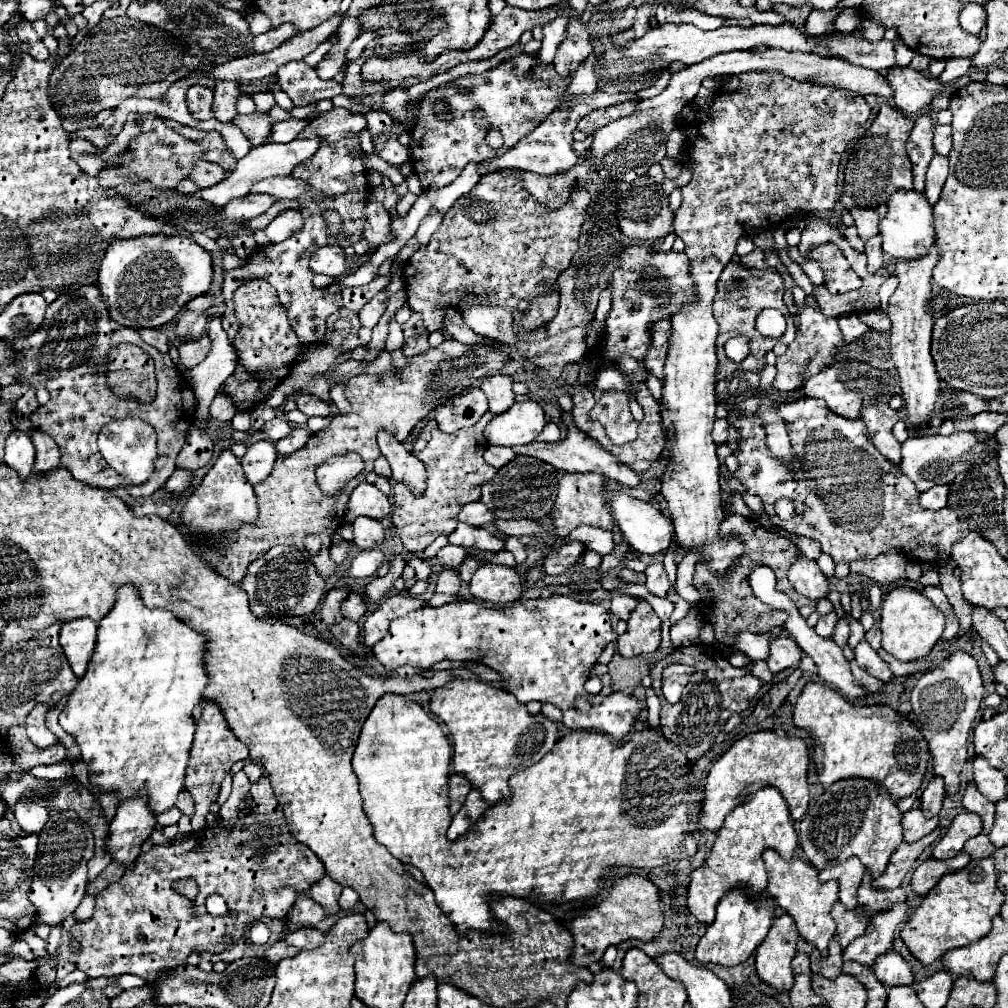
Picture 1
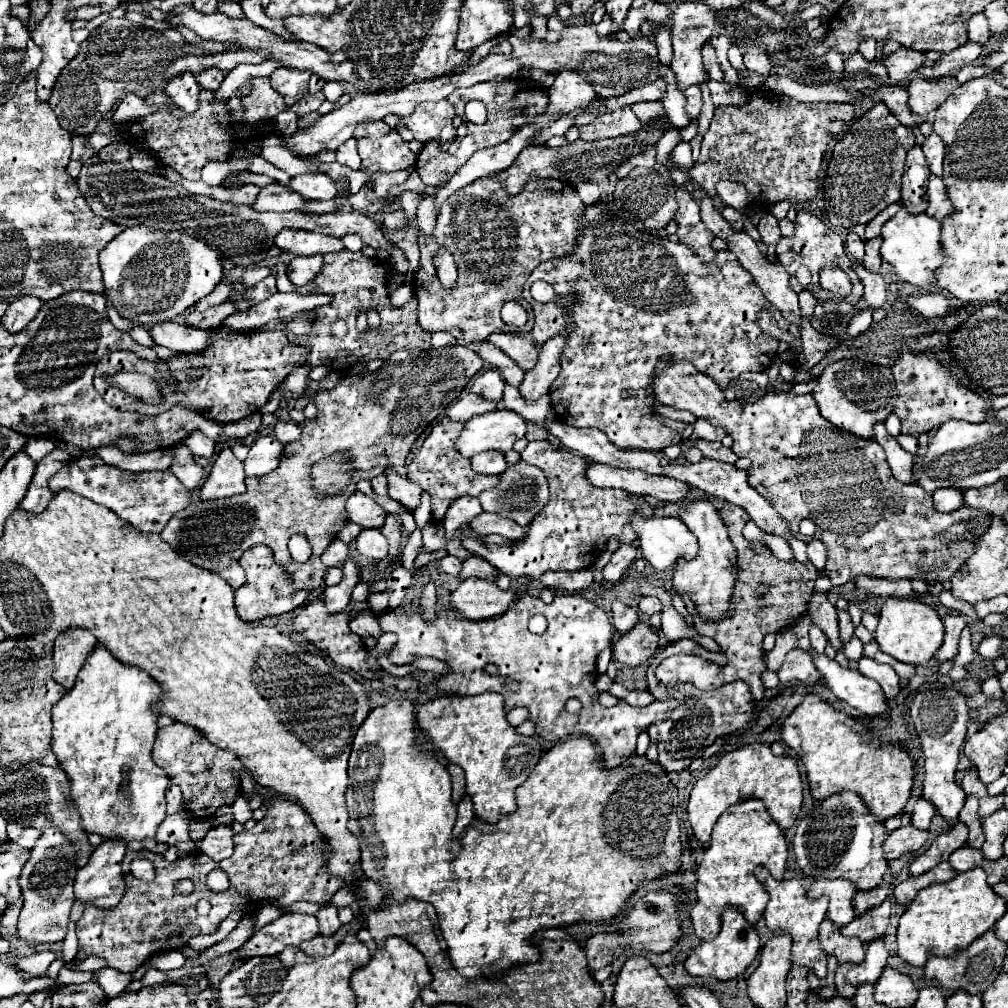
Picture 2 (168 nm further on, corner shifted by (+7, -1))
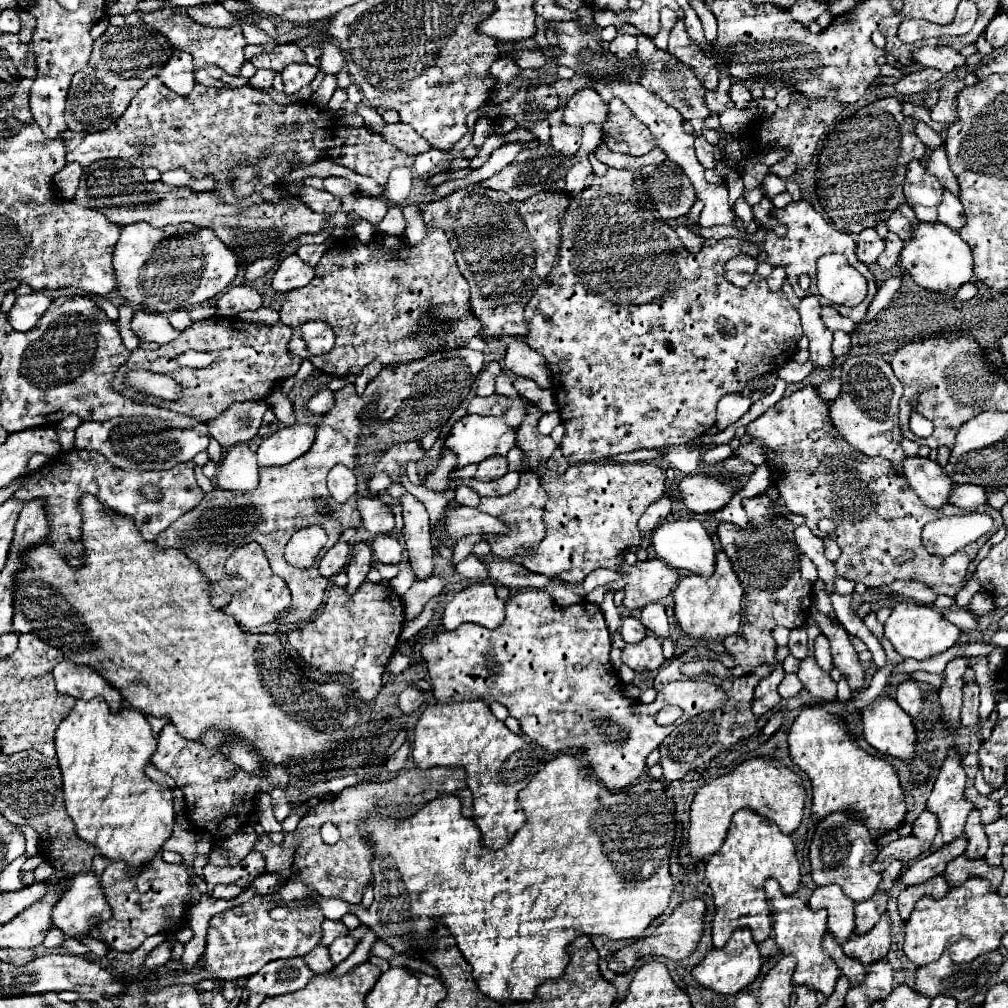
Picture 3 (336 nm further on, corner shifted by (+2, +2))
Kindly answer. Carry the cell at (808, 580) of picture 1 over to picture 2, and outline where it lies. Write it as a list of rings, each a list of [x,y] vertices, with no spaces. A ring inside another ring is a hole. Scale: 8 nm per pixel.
[[[812,594],[808,606],[810,606],[808,616],[812,618],[812,624],[818,626],[826,634],[826,638],[834,650],[840,650],[844,644],[840,642],[840,634],[838,634],[836,608],[828,602],[826,594]]]

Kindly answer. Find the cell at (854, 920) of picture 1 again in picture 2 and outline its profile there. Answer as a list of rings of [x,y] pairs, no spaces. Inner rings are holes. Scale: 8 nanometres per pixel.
[[[832,922],[820,924],[820,948],[828,956],[836,956],[838,964],[844,962],[862,962],[864,960],[864,944],[856,942],[856,938],[844,938]]]

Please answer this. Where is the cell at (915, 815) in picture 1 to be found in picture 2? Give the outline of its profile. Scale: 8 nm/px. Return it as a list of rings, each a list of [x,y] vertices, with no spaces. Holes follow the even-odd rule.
[[[902,826],[888,834],[884,842],[884,854],[888,860],[896,860],[908,852],[916,852],[926,844],[928,836],[930,834],[926,830],[916,830],[914,826]]]

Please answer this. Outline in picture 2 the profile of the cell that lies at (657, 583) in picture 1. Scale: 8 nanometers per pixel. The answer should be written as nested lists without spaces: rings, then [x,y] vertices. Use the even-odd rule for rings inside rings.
[[[644,596],[644,598],[640,600],[640,604],[638,604],[638,610],[640,610],[642,616],[650,618],[652,614],[656,614],[656,612],[662,610],[662,604],[660,604],[660,600],[654,598],[654,596]]]

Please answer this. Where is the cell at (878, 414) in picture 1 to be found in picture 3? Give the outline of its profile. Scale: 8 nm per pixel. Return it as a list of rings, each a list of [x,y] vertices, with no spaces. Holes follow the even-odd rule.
[[[905,457],[903,459],[903,477],[915,491],[915,495],[929,507],[941,507],[949,501],[949,491],[953,481],[939,467],[939,463],[929,457]]]

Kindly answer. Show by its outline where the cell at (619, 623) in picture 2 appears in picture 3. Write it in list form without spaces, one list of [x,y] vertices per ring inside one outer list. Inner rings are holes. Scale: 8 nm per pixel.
[[[631,615],[623,619],[621,637],[625,639],[625,643],[639,643],[645,635],[647,635],[647,629],[645,629],[645,625],[639,619],[635,619]]]

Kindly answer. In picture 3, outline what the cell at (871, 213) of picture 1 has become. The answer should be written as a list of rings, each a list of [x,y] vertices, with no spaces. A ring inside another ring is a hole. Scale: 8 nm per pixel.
[[[907,203],[899,205],[899,207],[891,213],[891,217],[885,221],[887,229],[889,229],[891,233],[897,233],[903,241],[909,239],[909,235],[911,235],[911,225],[913,225],[913,223],[919,223],[919,219],[915,217],[913,209],[911,209]]]

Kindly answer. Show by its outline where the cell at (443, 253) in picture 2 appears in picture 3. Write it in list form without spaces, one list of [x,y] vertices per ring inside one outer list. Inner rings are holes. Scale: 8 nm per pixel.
[[[429,229],[425,239],[417,245],[409,245],[401,237],[389,237],[389,235],[373,235],[373,239],[363,245],[357,241],[357,237],[341,237],[335,239],[329,251],[321,257],[321,263],[315,267],[315,279],[295,291],[289,291],[279,317],[281,323],[299,329],[307,321],[323,321],[331,325],[337,331],[335,345],[329,353],[307,357],[311,363],[327,375],[343,377],[343,375],[359,375],[363,367],[371,361],[381,361],[383,365],[391,365],[397,361],[413,361],[421,359],[431,351],[437,349],[451,349],[451,347],[463,347],[471,337],[475,337],[479,331],[479,323],[469,315],[469,283],[461,275],[455,257],[453,247],[449,245],[449,239],[445,231]],[[427,295],[453,295],[453,307],[463,307],[463,319],[447,319],[441,323],[433,323],[433,319],[441,317],[441,309],[431,305]]]

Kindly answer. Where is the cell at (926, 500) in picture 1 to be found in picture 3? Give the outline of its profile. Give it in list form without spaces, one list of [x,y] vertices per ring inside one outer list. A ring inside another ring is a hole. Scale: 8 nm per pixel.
[[[955,485],[949,495],[949,503],[965,511],[975,511],[979,505],[987,503],[987,493],[979,485]]]

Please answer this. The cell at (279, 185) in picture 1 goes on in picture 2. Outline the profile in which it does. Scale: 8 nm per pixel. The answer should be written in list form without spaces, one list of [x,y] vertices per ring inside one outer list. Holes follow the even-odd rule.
[[[324,172],[300,174],[300,176],[292,178],[292,182],[288,186],[308,200],[330,200],[338,194],[336,182],[330,176],[326,176]]]

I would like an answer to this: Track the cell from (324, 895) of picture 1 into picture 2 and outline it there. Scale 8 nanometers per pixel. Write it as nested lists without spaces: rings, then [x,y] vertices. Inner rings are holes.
[[[326,906],[326,908],[318,910],[316,918],[318,918],[318,924],[320,924],[320,934],[322,936],[332,936],[340,928],[338,910],[334,906]]]

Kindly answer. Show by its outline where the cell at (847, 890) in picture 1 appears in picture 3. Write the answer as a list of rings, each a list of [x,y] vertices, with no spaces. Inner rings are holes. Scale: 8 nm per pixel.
[[[825,885],[817,887],[809,899],[811,909],[821,909],[825,907],[829,911],[829,923],[827,929],[829,933],[839,941],[845,943],[849,935],[853,933],[853,901],[841,891],[837,885]]]

